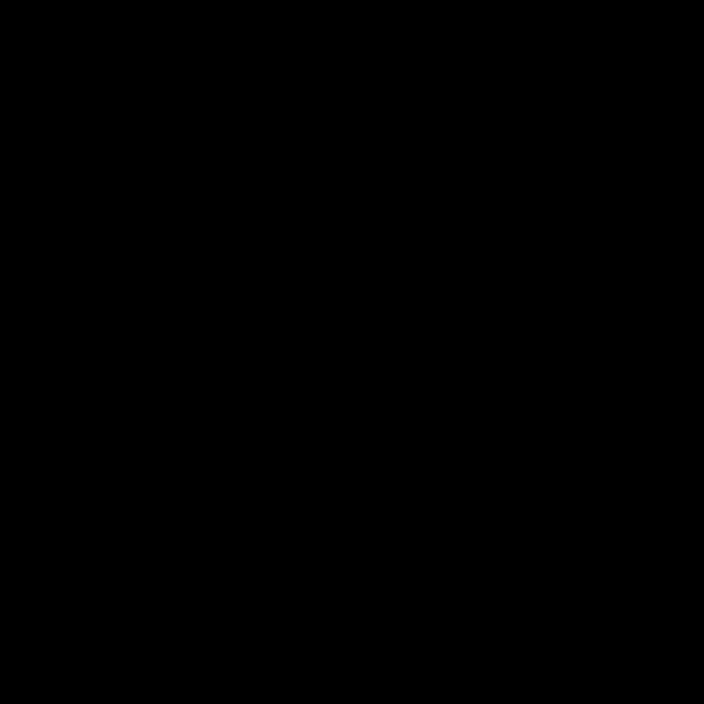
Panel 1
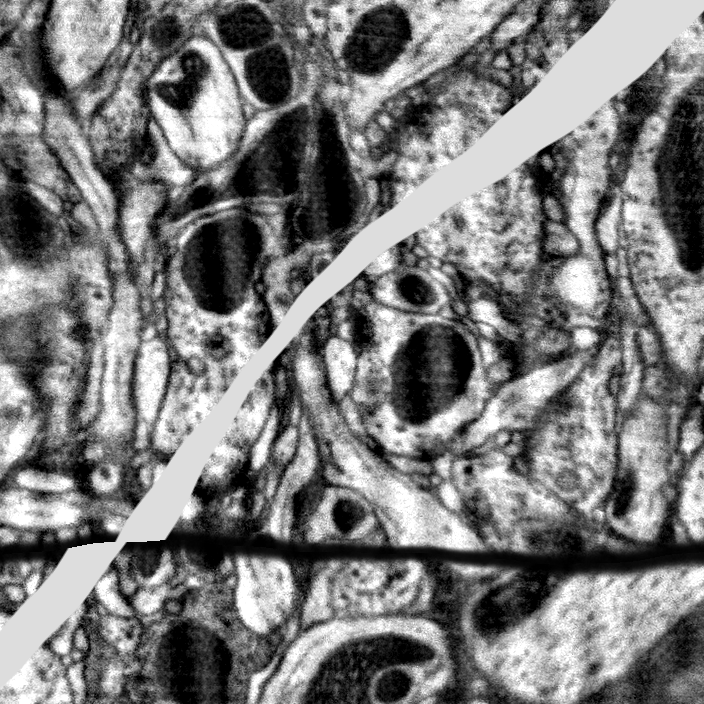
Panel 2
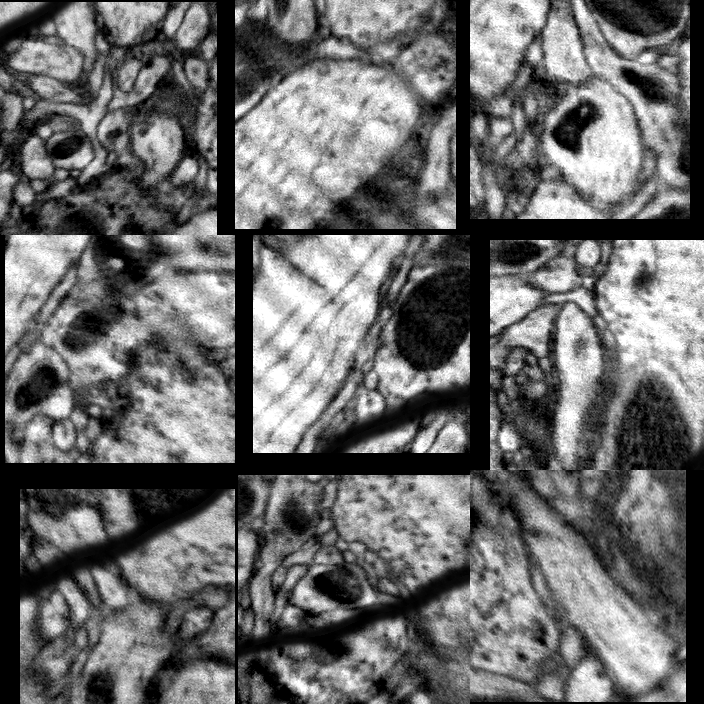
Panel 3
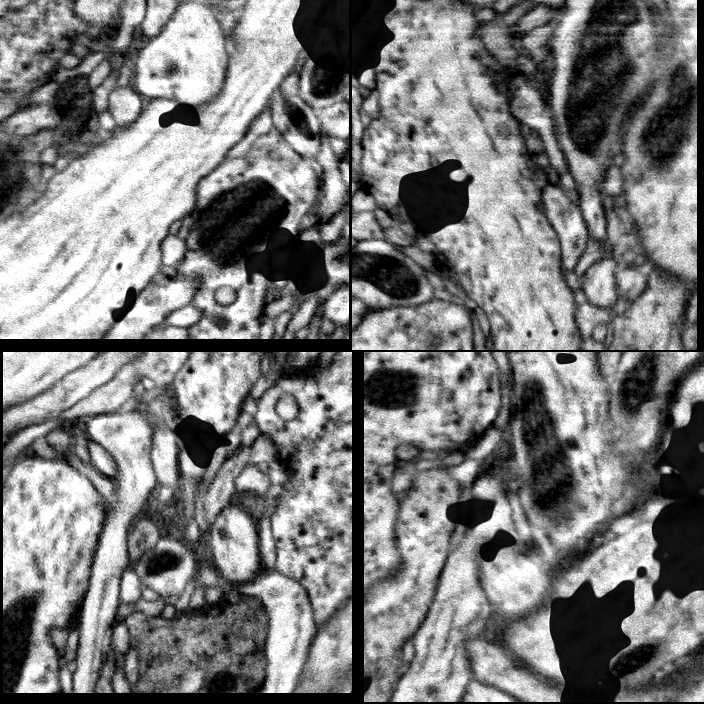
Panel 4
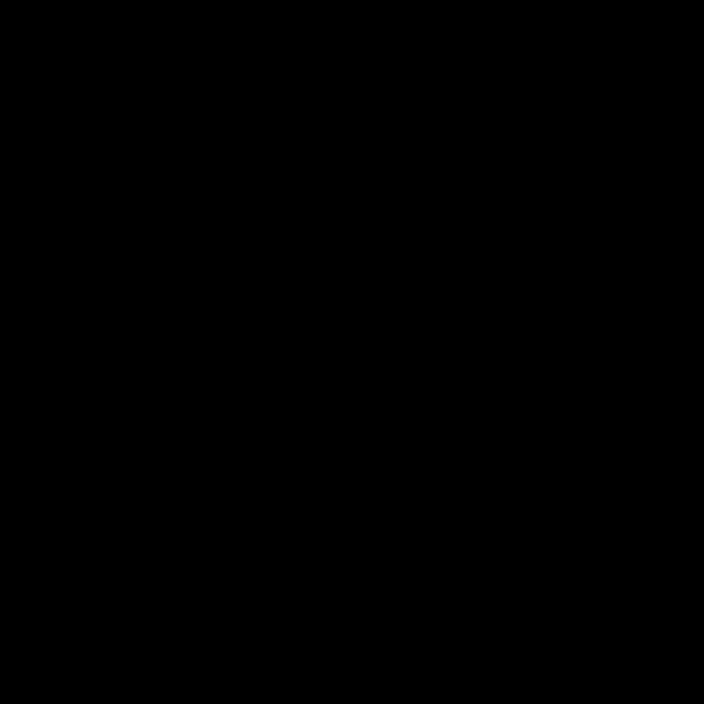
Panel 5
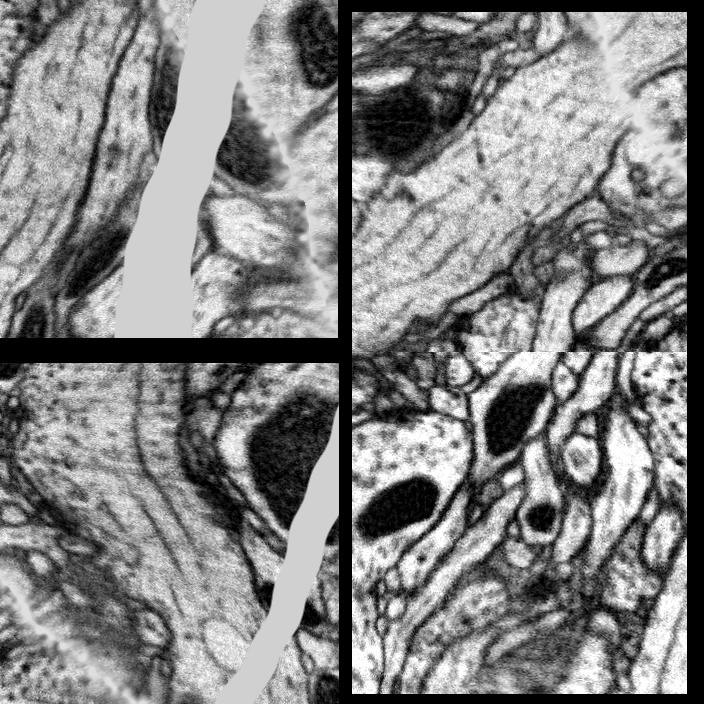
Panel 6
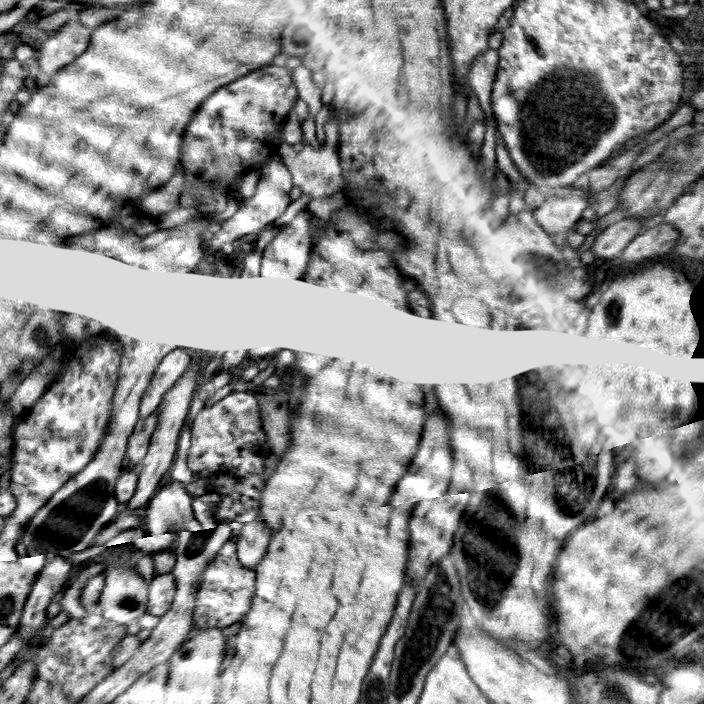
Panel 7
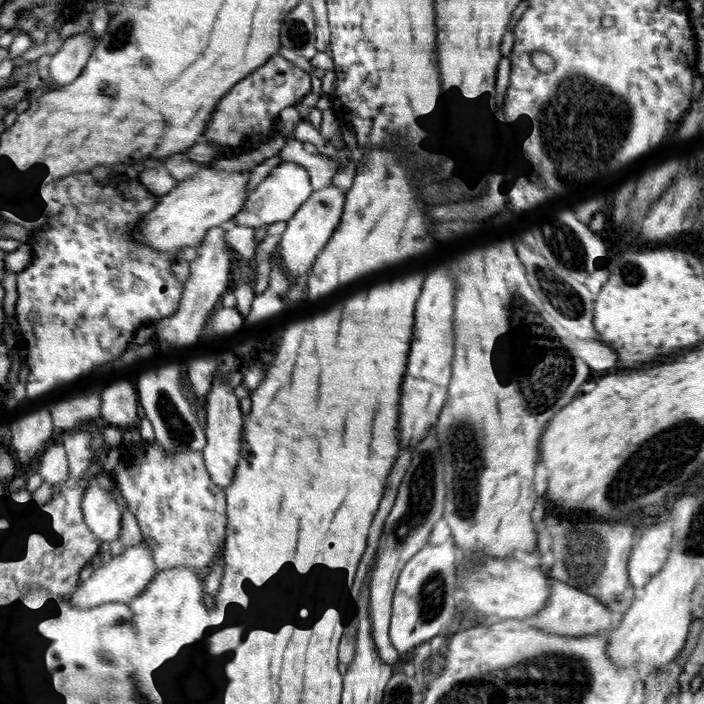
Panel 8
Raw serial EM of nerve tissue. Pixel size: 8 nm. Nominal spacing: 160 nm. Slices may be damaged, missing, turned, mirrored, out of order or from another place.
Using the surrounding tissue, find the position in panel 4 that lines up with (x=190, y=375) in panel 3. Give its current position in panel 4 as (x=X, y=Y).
(x=438, y=52)

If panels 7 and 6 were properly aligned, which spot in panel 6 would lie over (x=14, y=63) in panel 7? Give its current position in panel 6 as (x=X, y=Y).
(x=504, y=52)

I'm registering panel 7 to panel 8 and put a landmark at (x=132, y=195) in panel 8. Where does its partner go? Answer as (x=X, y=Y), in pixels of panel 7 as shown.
(x=144, y=213)

